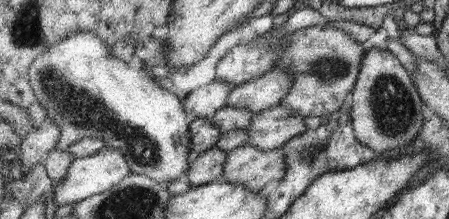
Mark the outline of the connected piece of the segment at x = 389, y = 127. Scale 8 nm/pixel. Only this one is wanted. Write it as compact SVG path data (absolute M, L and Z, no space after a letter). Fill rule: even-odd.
M370 48L365 53L352 93L354 103L348 111L356 139L372 151L384 152L410 145L423 127L423 102L410 75L388 49Z

